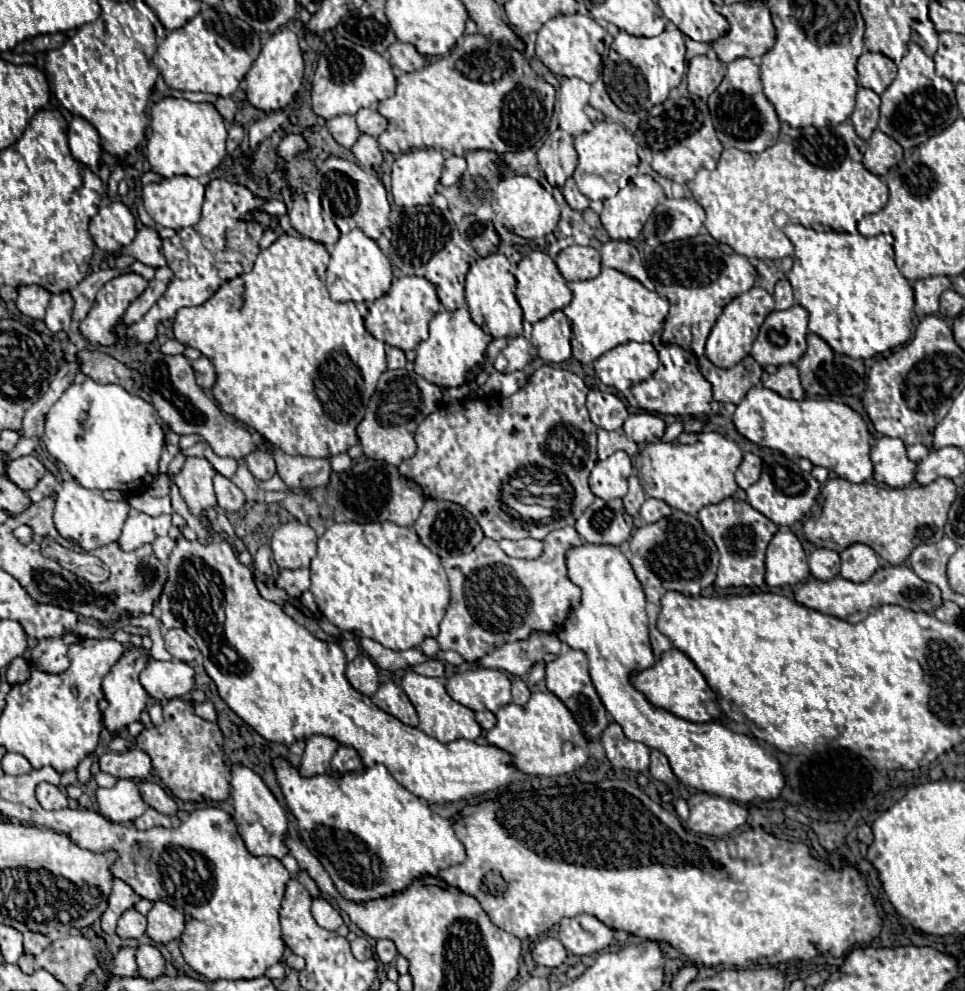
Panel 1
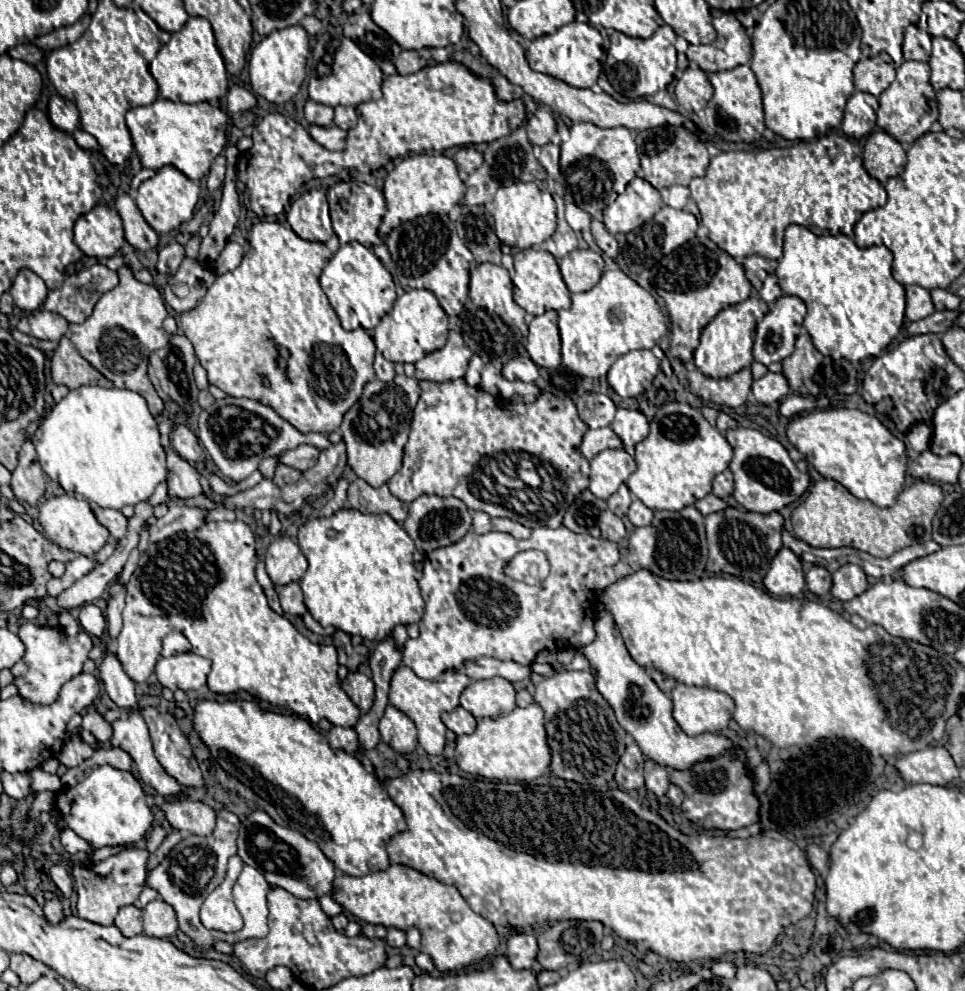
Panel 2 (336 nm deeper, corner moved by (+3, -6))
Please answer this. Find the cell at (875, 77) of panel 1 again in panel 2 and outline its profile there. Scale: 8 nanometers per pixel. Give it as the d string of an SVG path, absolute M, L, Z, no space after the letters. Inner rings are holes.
M886 52L876 58L862 58L854 66L854 86L860 92L880 96L895 78L895 64Z

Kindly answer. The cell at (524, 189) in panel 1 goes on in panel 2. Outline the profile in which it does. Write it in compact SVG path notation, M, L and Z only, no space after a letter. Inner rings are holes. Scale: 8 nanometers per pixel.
M518 182L506 188L500 188L494 196L494 212L496 220L496 236L516 248L538 246L548 240L556 230L556 204L550 192L542 192L534 182Z

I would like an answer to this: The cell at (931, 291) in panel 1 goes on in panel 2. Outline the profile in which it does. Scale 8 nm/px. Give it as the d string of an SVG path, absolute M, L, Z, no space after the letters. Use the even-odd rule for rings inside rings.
M906 286L906 318L922 320L934 312L930 292L922 286Z

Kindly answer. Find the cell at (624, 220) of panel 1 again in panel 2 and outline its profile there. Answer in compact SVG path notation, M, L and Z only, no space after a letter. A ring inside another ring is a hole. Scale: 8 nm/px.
M642 178L630 181L614 180L614 191L620 196L604 208L604 224L610 234L632 232L664 206L660 192L652 184L646 184Z

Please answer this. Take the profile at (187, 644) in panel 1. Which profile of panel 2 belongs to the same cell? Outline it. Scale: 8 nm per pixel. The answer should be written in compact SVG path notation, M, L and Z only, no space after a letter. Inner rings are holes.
M170 632L164 640L162 640L162 656L174 656L174 654L182 654L190 650L190 642L182 632Z

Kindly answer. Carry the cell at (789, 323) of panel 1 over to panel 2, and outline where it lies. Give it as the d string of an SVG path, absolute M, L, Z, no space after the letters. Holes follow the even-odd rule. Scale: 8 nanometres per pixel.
M780 296L770 304L768 314L756 328L754 360L768 366L790 356L796 336L802 330L804 316L806 306L798 296Z

